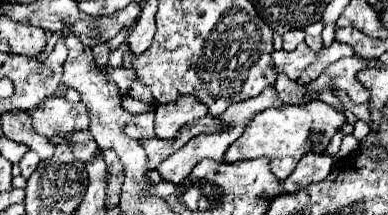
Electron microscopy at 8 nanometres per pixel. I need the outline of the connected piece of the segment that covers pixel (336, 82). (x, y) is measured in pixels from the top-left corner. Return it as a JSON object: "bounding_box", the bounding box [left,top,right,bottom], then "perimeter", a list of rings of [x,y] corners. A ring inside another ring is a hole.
{"bounding_box":[305,54,369,103],"perimeter":[[[356,54],[347,59],[339,59],[321,77],[305,85],[307,97],[321,93],[321,89],[339,89],[339,91],[345,91],[355,103],[367,103],[369,91],[359,81],[355,81],[355,73],[369,67],[367,63],[369,63],[367,59]]]}

